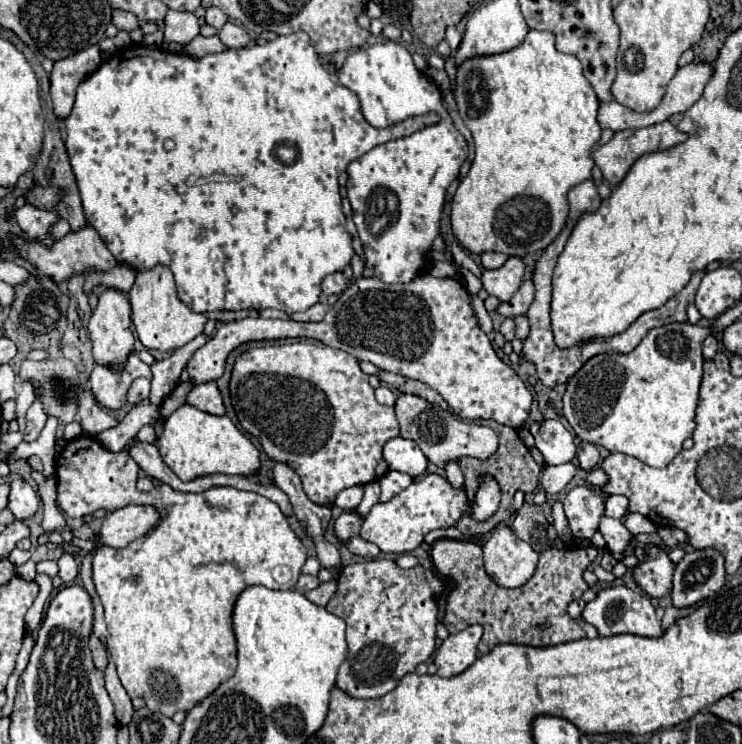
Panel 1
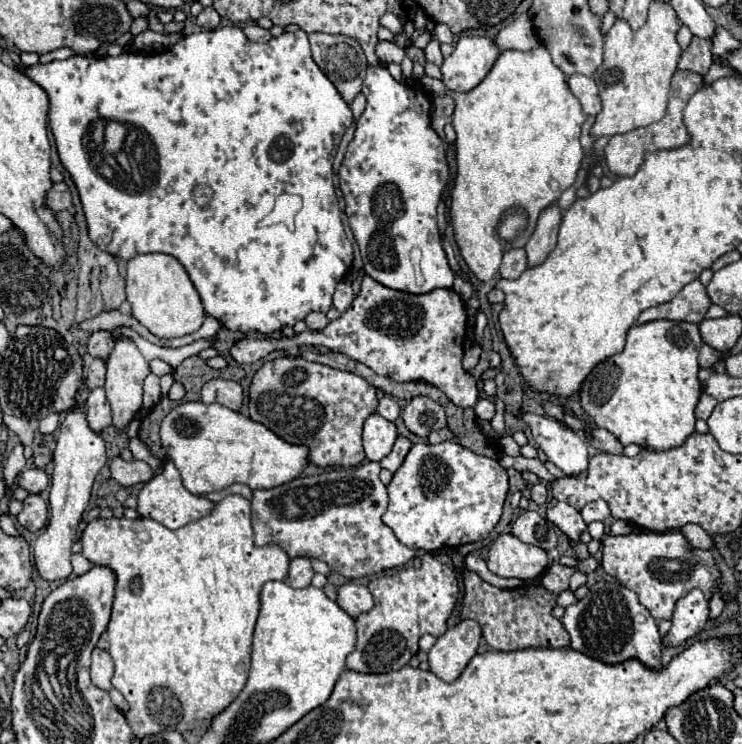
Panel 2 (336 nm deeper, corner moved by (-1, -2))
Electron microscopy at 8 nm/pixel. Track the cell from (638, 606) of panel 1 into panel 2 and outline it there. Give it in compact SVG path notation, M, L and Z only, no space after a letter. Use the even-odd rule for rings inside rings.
M615 580L597 582L583 600L565 608L561 622L571 636L573 650L585 652L587 656L603 660L607 664L637 658L649 668L661 668L663 646L655 618L645 606L639 604L633 590L617 584Z

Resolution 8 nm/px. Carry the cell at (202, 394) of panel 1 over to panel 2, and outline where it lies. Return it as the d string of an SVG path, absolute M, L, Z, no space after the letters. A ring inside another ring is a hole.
M209 380L201 390L201 400L205 404L219 402L231 410L239 410L243 404L243 390L239 382L233 380Z

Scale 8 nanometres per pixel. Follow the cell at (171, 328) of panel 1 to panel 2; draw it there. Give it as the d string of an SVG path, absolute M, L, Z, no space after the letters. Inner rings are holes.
M139 254L127 262L127 300L133 306L133 316L163 340L193 334L205 320L201 298L185 268L167 254Z

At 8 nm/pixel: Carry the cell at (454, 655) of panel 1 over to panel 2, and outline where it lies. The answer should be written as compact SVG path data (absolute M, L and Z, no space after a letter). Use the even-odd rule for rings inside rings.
M461 620L457 626L439 636L435 646L429 650L429 670L437 678L453 682L477 654L479 640L481 626L475 620Z

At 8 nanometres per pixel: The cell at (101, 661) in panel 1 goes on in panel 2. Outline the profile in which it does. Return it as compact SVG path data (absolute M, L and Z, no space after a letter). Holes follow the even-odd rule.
M93 650L93 662L91 662L91 680L101 690L111 690L111 676L113 676L113 660L107 650Z

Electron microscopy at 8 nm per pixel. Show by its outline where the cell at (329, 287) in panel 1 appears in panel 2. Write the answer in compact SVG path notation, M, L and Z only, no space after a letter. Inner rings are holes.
M341 280L341 282L337 284L337 288L335 288L335 294L333 294L333 306L335 306L339 312L345 312L345 310L351 306L353 298L355 298L355 294L353 294L353 290L351 290L351 284L349 284L347 280Z

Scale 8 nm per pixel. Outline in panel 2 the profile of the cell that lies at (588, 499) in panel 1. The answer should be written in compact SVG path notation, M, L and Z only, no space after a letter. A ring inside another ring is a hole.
M549 500L547 504L547 518L575 544L579 544L581 534L587 530L587 524L581 518L581 512L577 508L573 508L571 504L565 502L557 502L557 500Z

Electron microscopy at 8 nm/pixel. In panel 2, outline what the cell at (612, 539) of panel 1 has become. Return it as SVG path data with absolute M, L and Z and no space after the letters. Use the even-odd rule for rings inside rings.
M679 530L673 532L635 532L627 536L605 536L601 540L601 566L623 586L633 590L639 602L655 620L669 620L675 602L693 588L701 588L707 598L719 584L719 570L711 552L695 550Z

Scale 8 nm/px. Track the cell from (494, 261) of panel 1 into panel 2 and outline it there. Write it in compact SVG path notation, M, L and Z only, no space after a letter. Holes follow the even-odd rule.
M509 250L503 256L503 262L499 266L499 274L501 278L507 280L517 280L521 276L521 272L527 268L527 258L525 258L525 250Z

